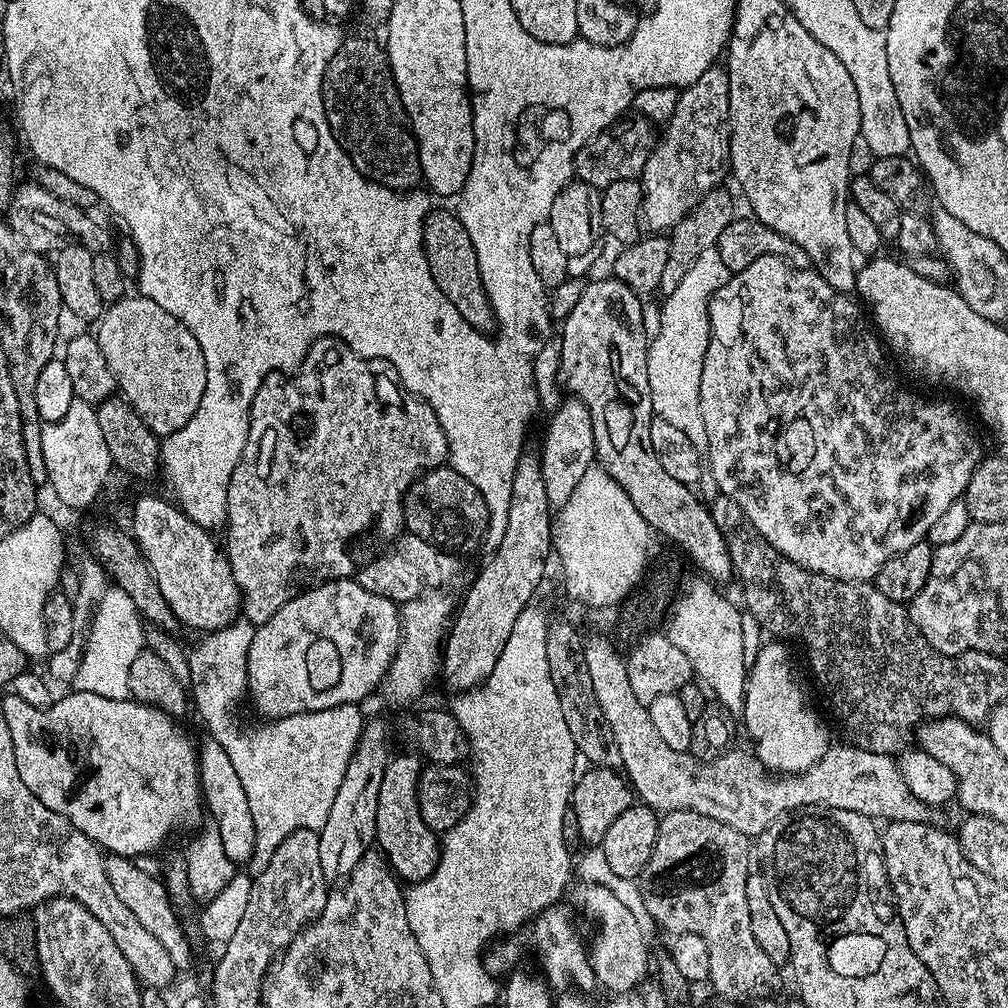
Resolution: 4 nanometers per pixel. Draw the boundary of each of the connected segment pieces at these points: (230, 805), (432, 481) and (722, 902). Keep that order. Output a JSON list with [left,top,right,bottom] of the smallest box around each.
[[197,737,255,864],[404,466,488,554],[638,810,778,1002]]

